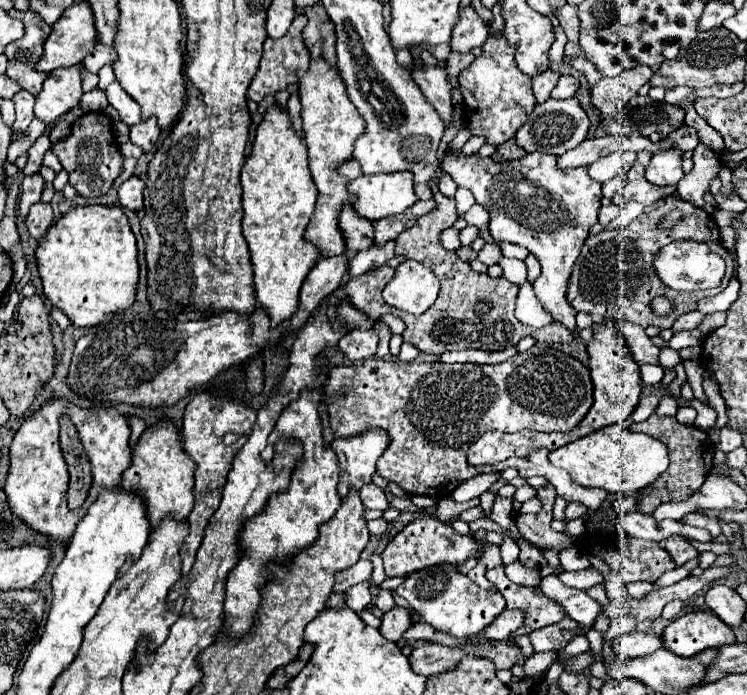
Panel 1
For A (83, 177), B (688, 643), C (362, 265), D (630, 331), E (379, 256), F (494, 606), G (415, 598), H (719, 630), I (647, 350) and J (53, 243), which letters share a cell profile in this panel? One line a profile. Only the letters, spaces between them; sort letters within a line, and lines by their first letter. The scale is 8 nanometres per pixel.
A
B H
C E
D I
F G
J

